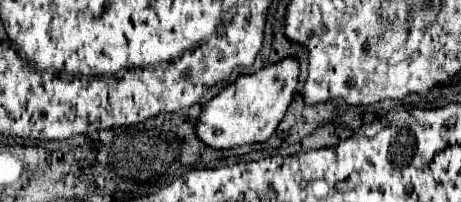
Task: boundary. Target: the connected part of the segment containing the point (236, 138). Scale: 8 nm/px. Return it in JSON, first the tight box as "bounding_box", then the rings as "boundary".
{"bounding_box":[195,58,297,148],"boundary":[[[283,58],[253,74],[241,74],[233,84],[215,94],[195,120],[195,132],[201,142],[211,148],[233,148],[243,144],[265,142],[273,136],[277,124],[285,116],[297,88],[297,62]]]}

